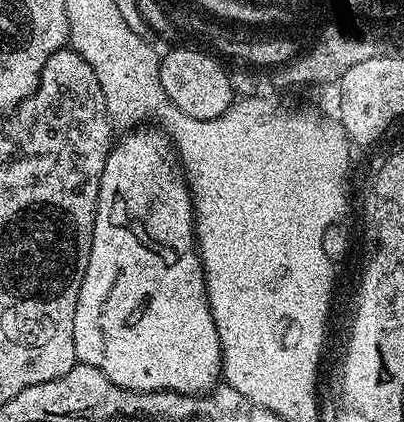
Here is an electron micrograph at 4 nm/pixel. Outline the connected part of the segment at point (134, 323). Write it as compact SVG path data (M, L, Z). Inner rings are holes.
M145 130L130 131L128 134L122 135L125 136L122 140L120 137L114 143L107 158L107 166L103 170L103 178L99 186L99 202L95 210L95 230L91 238L91 254L87 258L87 266L75 306L75 318L73 319L75 350L80 363L98 368L107 379L115 382L120 388L130 388L133 392L205 394L218 383L219 377L222 375L221 343L217 338L217 331L209 314L208 301L205 299L205 272L201 269L201 257L197 254L193 230L193 198L188 183L179 175L179 168L175 163L175 152L171 147L169 137L160 130L141 131Z

